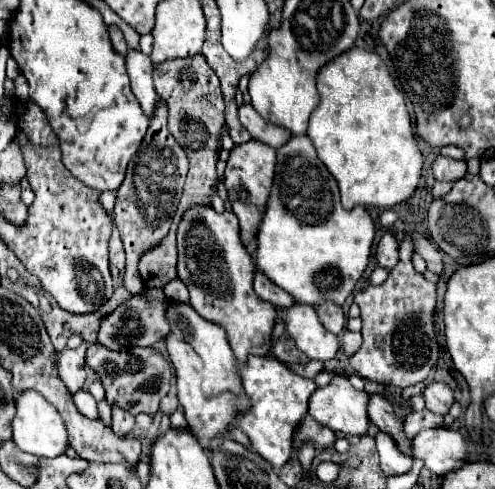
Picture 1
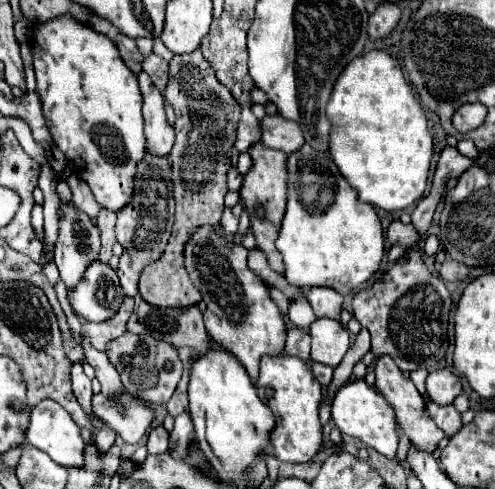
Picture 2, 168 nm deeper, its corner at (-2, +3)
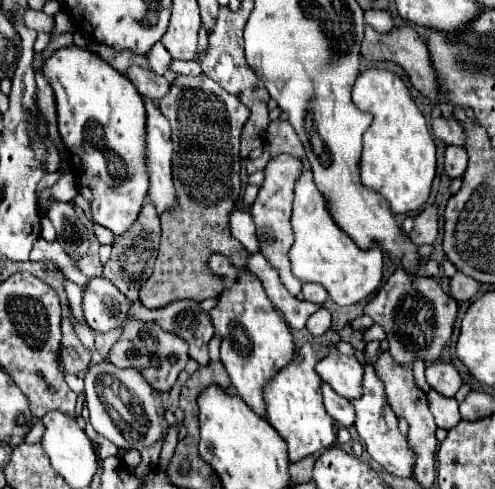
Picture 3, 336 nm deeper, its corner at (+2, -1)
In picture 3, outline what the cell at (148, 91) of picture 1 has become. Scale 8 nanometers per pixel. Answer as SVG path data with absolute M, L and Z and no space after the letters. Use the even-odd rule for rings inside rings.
M143 98L147 110L147 126L145 126L145 168L149 174L149 198L155 202L157 212L171 208L175 200L173 180L171 180L171 126L167 124L161 110L153 104L151 98Z

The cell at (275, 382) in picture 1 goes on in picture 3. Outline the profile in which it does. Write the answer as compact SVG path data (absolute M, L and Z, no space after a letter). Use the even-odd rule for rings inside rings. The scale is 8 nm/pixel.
M307 342L285 368L281 368L271 380L267 380L267 384L263 388L263 400L267 406L265 418L287 442L291 464L295 464L315 452L327 450L335 444L333 420L324 408L321 394L322 380L315 372L315 360L319 360L319 344Z

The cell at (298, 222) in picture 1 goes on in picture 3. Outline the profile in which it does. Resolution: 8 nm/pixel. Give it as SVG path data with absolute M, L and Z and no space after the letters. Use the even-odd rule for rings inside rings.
M301 168L301 176L295 182L295 202L293 202L293 216L291 216L291 228L293 228L293 246L289 248L289 262L293 268L293 274L305 284L315 282L321 284L331 300L339 306L355 304L363 298L367 298L375 288L379 286L383 278L383 252L379 246L371 244L371 248L363 250L355 244L351 236L347 236L339 224L335 224L329 204L325 196L319 192L313 180L311 168Z

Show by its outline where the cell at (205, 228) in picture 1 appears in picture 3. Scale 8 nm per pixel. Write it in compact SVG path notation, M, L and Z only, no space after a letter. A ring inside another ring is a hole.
M213 254L209 258L209 270L223 282L223 292L215 308L209 312L215 332L221 336L221 362L231 378L237 394L263 416L263 384L295 354L295 344L289 326L277 314L269 302L261 280L249 270L237 268L227 256Z

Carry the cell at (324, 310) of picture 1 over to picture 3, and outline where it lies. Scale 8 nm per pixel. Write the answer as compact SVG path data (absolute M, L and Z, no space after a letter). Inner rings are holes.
M303 284L303 298L307 302L313 302L313 304L319 304L323 306L325 300L327 300L327 292L323 286L319 284Z

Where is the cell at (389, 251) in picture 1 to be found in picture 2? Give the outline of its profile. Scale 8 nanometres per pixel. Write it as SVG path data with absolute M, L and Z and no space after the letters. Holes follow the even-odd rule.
M395 220L395 222L391 222L391 226L389 226L389 230L387 230L387 238L389 238L389 242L391 244L401 244L401 246L405 246L405 248L409 248L409 246L413 246L421 236L419 236L419 232L415 230L415 226L413 224L401 224L399 220Z

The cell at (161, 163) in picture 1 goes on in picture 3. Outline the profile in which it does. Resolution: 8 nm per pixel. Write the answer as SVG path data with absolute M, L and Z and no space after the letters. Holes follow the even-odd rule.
M145 202L135 224L131 224L131 228L127 228L121 236L115 238L113 242L113 252L109 262L103 266L103 276L107 280L111 280L129 300L137 300L137 292L143 280L147 280L147 276L151 276L151 268L159 250L159 242L161 242L161 224L159 224L159 212L155 208L153 202Z

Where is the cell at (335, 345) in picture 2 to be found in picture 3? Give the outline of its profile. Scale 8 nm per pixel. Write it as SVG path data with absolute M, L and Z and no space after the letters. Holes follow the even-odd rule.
M329 342L329 354L315 364L315 372L321 376L323 382L331 384L331 388L341 394L343 398L359 396L359 384L363 378L363 364L353 358L345 356L335 348L337 342Z

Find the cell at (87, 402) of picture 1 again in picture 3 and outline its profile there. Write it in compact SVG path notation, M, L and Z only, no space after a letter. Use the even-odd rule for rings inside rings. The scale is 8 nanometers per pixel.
M103 360L85 376L85 390L91 426L97 434L111 440L117 448L139 450L139 446L151 446L165 436L167 422L163 418L165 408L161 396L151 386L147 386L135 368L121 370L115 368L109 360Z

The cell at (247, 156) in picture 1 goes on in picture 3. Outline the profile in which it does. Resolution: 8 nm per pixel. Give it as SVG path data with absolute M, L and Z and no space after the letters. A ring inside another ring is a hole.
M281 154L269 160L269 164L265 166L265 180L263 186L259 188L259 196L251 208L251 216L253 222L257 226L257 240L259 240L259 252L267 258L267 262L277 268L281 282L285 284L285 288L297 296L301 292L301 284L299 280L295 280L293 272L291 272L291 264L287 264L287 248L291 246L291 204L293 204L293 184L299 176L299 168L301 162L293 156Z

